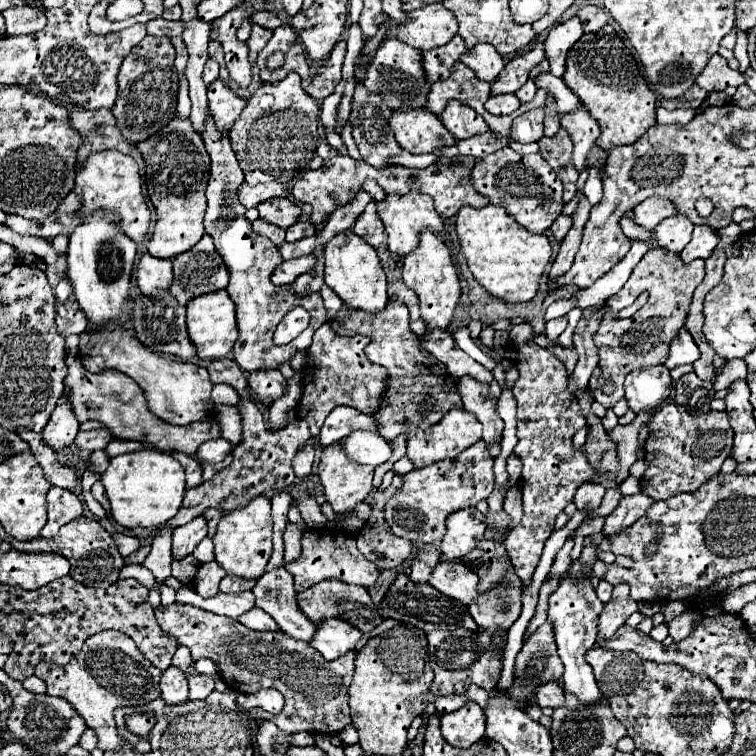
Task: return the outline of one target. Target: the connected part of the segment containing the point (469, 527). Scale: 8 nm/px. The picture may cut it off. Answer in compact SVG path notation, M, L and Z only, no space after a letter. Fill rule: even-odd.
M476 508L452 512L446 520L446 534L440 542L440 552L448 560L460 560L476 548L476 542L484 538L484 530L484 516Z

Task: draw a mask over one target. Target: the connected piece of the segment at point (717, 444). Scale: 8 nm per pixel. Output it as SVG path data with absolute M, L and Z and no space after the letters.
M668 402L662 404L648 422L650 434L644 446L646 472L640 480L642 494L652 500L666 500L682 492L694 492L714 474L730 456L734 432L726 412L706 412L690 416L682 406Z

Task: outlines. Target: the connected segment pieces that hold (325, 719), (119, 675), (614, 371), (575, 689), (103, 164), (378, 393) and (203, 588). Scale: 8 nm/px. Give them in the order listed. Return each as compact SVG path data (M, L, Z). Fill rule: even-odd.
M170 604L156 608L156 620L164 632L172 632L180 644L192 650L192 660L210 658L216 662L222 680L236 692L258 692L262 688L276 688L284 696L284 710L280 714L254 708L250 714L256 720L272 720L284 732L310 732L310 734L338 734L352 724L348 708L348 688L354 674L356 652L328 662L310 644L292 640L284 632L256 632L242 626L238 620L218 616L188 604Z
M104 630L90 636L82 650L72 656L72 660L64 666L40 662L34 668L34 676L42 678L48 686L46 694L66 698L86 720L88 728L92 728L98 736L98 748L118 748L120 738L114 722L114 708L134 708L146 704L160 696L160 670L144 660L140 650L136 648L130 636L124 636L116 630Z
M654 248L648 254L644 254L644 258L632 270L632 276L628 278L628 282L622 286L622 290L618 294L614 294L612 298L608 298L606 306L610 308L610 312L608 312L608 316L604 316L600 328L594 336L594 342L600 350L600 364L598 364L602 370L600 386L606 380L612 380L616 384L616 390L610 396L606 396L598 386L598 390L594 392L596 402L600 402L606 408L612 408L618 400L624 398L622 382L624 382L624 376L632 368L656 366L656 364L666 362L670 342L680 332L680 328L688 316L692 294L702 280L704 280L704 260L694 260L692 264L682 264L678 254L670 254L660 248ZM644 290L650 294L650 298L640 308L640 312L636 312L636 316L632 316L628 320L618 320L616 314L622 308L626 308L628 304L632 304L632 300L638 298L638 294L642 294Z
M596 544L584 546L582 556L572 562L572 566L568 570L568 578L564 578L560 582L558 590L550 596L550 608L548 608L548 620L554 622L558 654L564 662L564 676L562 676L564 688L568 688L568 692L576 694L576 698L586 704L598 702L602 698L602 692L592 674L592 666L586 662L584 657L596 642L598 616L600 616L600 608L604 608L604 604L598 600L594 588L588 584L588 576L582 572L582 566L594 564L596 550L598 550Z
M96 152L86 158L84 164L78 164L76 172L76 184L72 192L60 202L56 212L52 216L46 216L44 220L26 220L22 216L6 216L4 226L18 234L34 234L42 236L46 240L52 240L60 232L72 232L76 224L80 224L86 214L92 214L94 210L112 210L122 216L120 228L136 242L142 244L146 234L148 234L148 224L150 224L150 208L142 196L142 186L140 186L140 174L138 174L138 164L134 162L132 156L126 156L122 152Z
M324 324L314 332L312 344L306 350L306 364L302 368L304 392L296 406L296 418L308 422L312 436L318 436L324 418L336 406L352 406L364 414L374 414L376 408L380 408L380 398L386 392L388 384L388 374L384 368L372 364L366 358L364 348L368 342L368 336L362 334L338 336L330 324Z
M210 562L210 564L202 564L198 568L198 574L194 578L194 588L202 598L210 598L218 594L218 584L220 580L226 576L228 572L224 572L224 568L220 568L220 564Z

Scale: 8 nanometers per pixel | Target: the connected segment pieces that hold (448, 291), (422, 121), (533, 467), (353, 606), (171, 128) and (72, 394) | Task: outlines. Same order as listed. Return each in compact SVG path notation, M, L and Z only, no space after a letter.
M434 232L420 234L418 248L404 258L402 280L410 290L416 292L416 296L420 300L420 314L422 314L424 322L428 324L428 330L448 328L454 308L460 302L460 280L458 280L456 268L452 264L450 252L438 234L434 234Z
M418 108L414 112L392 112L390 128L396 136L396 142L412 154L434 152L436 148L452 146L456 142L440 118L426 108Z
M536 342L510 344L506 350L506 360L510 360L520 372L512 394L518 404L518 444L514 446L514 454L524 464L524 516L520 524L510 530L504 546L508 550L508 556L512 556L518 578L524 586L530 586L532 574L542 556L544 542L554 530L556 516L566 508L568 502L572 502L576 488L594 478L594 470L592 464L586 460L586 454L574 452L572 448L572 436L580 428L586 428L586 418L578 400L574 400L574 394L568 392L568 374L564 364L554 354L550 354L550 350L540 348Z
M322 580L322 582L314 584L312 588L298 594L298 602L300 602L300 608L304 610L304 614L314 624L318 624L320 620L326 620L326 618L342 618L342 620L350 622L352 626L356 626L360 632L372 632L382 620L380 612L374 608L372 598L368 596L366 588L346 584L340 580Z
M172 118L156 136L136 144L142 152L146 164L146 188L150 202L156 208L156 226L148 242L148 252L156 258L172 258L190 250L206 232L204 232L204 214L206 214L206 184L208 184L208 154L200 134L192 132L188 118Z
M74 354L66 356L66 364L68 364L68 376L64 380L66 396L70 398L70 402L74 406L78 422L98 420L112 432L114 438L138 440L152 448L166 448L164 452L184 452L188 456L196 456L196 450L200 444L222 436L222 434L218 434L218 420L214 414L204 416L204 420L198 420L196 424L172 426L148 410L144 392L126 374L122 374L118 370L106 370L100 374L92 374L92 372L84 370L84 366L80 364L80 358Z

